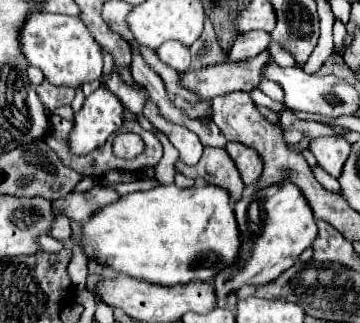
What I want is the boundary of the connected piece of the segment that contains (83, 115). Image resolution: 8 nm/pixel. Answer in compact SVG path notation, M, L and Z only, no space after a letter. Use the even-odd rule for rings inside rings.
M105 86L87 96L83 108L75 114L73 130L69 136L71 152L83 156L99 148L113 132L121 128L125 120L125 108L119 98Z

